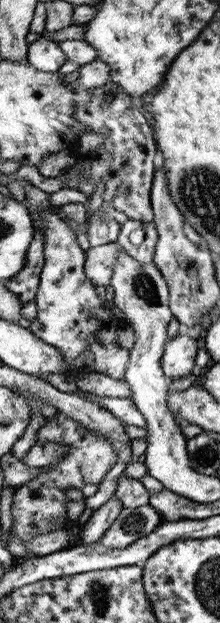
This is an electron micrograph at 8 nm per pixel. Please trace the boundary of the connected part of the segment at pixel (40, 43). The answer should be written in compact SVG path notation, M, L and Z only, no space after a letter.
M43 35L32 42L27 51L27 60L32 63L34 68L40 69L42 72L56 72L67 60L59 43Z

